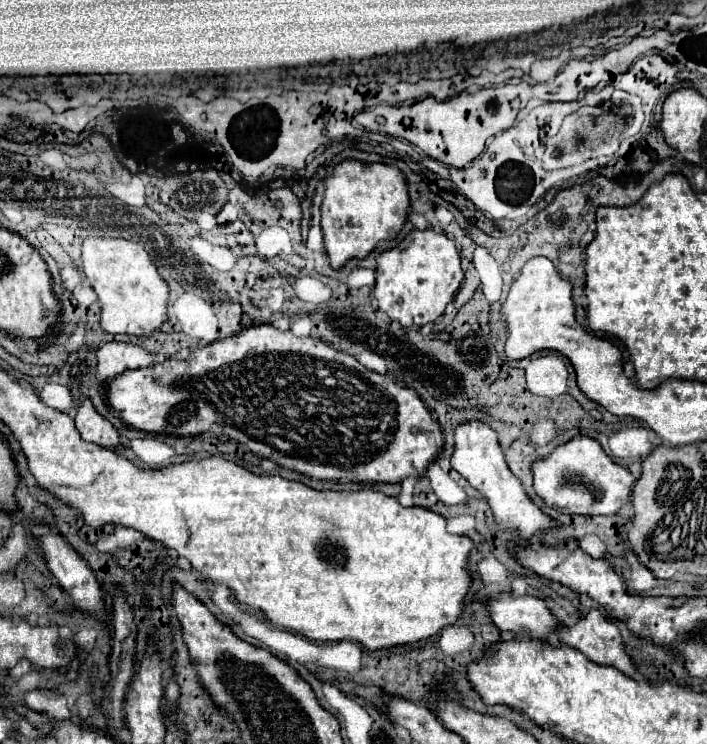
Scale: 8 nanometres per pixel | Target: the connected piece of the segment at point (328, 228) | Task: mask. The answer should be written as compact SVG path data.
M355 159L341 161L327 179L325 199L321 205L321 229L325 249L333 269L341 269L349 259L365 259L379 241L395 239L407 221L409 193L399 167L383 163L361 163Z

